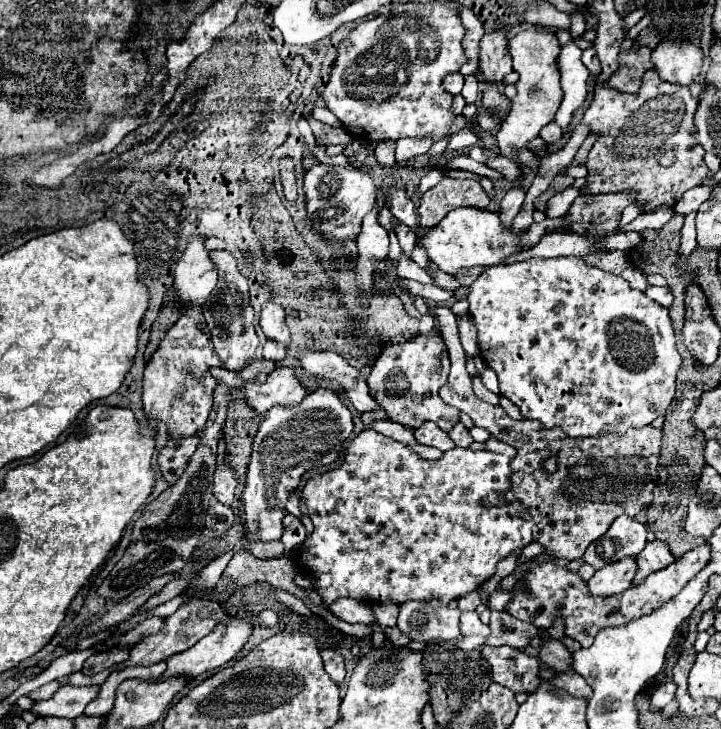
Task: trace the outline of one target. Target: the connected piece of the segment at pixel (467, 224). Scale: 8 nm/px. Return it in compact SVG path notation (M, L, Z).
M454 208L436 228L424 232L420 244L426 246L428 258L432 258L440 270L448 274L460 274L462 270L470 270L476 266L502 264L506 258L536 246L548 230L552 232L550 218L546 218L542 224L534 222L530 228L516 234L512 226L504 226L500 222L498 212L480 210L480 208Z

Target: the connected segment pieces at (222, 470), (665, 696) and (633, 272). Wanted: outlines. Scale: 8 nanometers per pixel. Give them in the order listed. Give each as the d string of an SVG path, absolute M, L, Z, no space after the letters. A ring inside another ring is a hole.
M224 462L216 464L216 474L214 474L214 496L218 502L222 504L232 504L234 496L238 490L238 482L230 470L230 466Z
M666 682L666 684L658 686L654 690L654 694L650 696L650 710L652 712L660 712L666 704L670 704L674 700L674 692L676 692L674 682Z
M628 266L624 272L622 272L622 278L636 290L644 292L646 286L648 286L648 280L646 280L646 274L642 270L638 270L636 266Z

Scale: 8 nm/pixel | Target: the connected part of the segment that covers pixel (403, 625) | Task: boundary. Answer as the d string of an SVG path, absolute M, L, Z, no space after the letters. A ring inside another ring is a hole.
M404 602L400 606L398 628L416 642L456 640L460 610L440 606L436 602Z

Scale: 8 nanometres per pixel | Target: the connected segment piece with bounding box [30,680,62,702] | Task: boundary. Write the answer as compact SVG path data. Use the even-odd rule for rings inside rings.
M52 680L52 682L48 682L48 684L44 684L44 686L40 686L38 690L34 690L34 692L30 692L30 698L32 700L48 700L48 698L52 698L52 694L58 690L62 686L62 682L60 680Z

